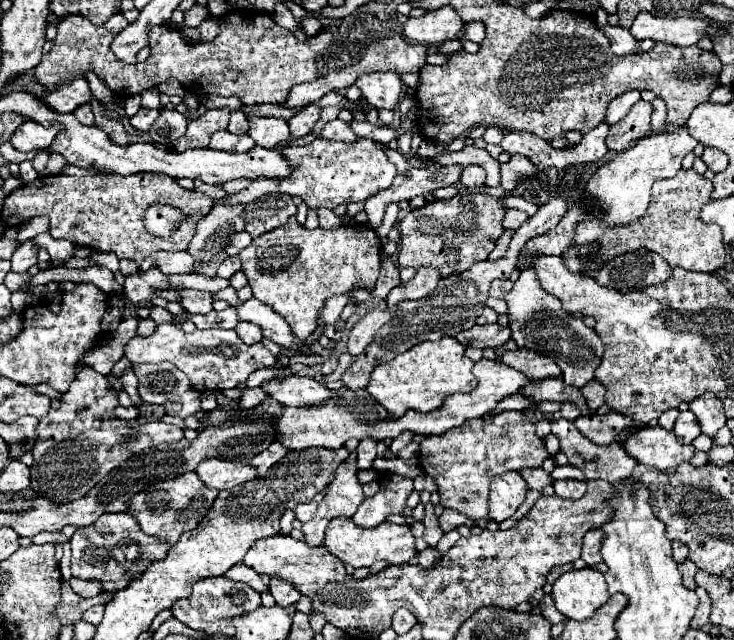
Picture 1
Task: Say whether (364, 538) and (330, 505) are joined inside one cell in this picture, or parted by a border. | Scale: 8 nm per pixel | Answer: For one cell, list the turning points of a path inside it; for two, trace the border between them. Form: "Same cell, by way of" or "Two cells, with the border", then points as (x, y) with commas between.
Two cells, with the border (324, 544), (325, 532), (328, 523), (330, 523), (332, 519), (338, 517), (352, 518)

